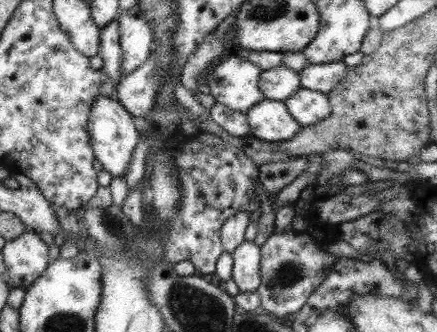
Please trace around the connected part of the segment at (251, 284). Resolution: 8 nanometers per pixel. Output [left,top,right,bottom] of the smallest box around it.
[230,240,261,292]

